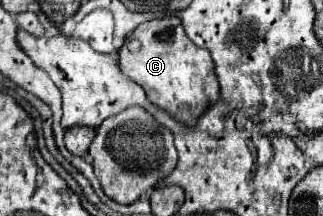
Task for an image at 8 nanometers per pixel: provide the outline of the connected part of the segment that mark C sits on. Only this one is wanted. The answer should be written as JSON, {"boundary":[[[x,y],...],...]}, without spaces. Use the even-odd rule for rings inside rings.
{"boundary":[[[162,17],[142,23],[130,37],[138,39],[140,47],[130,51],[126,45],[120,49],[120,69],[126,77],[140,83],[146,97],[164,111],[186,125],[194,125],[206,107],[218,101],[218,81],[214,63],[206,49],[196,47],[184,33],[178,17]],[[172,35],[172,37],[160,37]]]}

